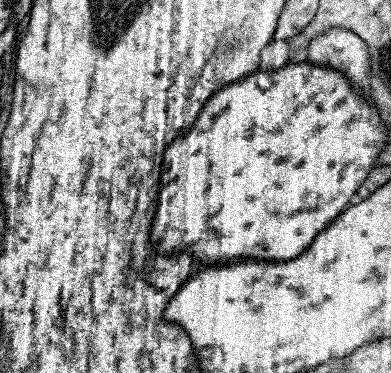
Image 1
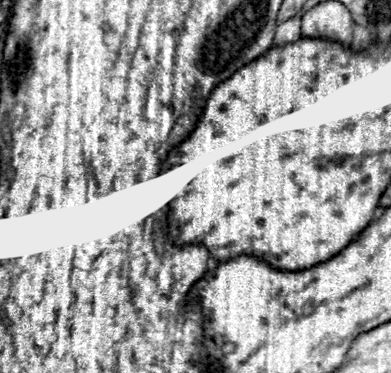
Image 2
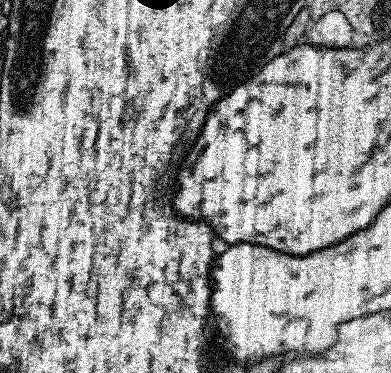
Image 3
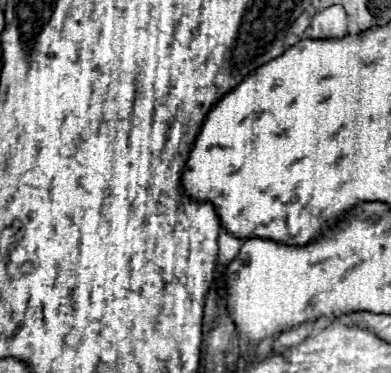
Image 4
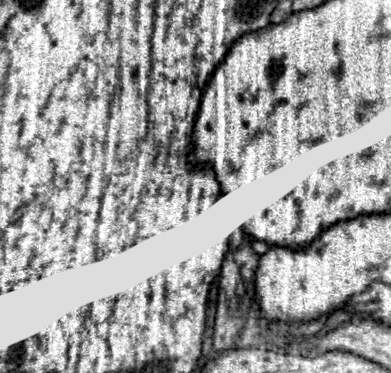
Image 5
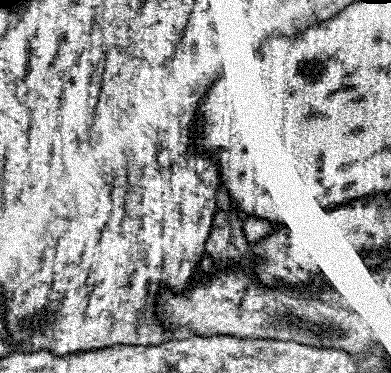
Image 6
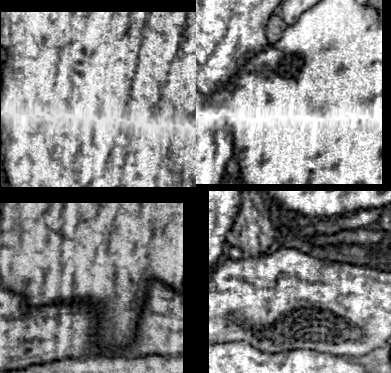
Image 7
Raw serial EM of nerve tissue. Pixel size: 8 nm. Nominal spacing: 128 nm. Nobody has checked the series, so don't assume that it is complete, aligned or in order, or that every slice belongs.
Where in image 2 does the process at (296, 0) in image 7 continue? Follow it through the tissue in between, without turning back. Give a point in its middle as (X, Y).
(329, 19)

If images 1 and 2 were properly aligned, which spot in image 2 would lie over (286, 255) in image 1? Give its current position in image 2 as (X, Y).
(291, 268)

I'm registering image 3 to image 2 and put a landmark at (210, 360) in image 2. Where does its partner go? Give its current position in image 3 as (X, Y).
(206, 349)

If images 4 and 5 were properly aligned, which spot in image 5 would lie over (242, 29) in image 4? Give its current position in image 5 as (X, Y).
(231, 8)

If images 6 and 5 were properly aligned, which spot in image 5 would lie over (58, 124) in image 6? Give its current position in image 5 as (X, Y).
(69, 102)

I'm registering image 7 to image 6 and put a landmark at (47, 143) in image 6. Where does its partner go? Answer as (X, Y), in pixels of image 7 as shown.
(69, 144)

